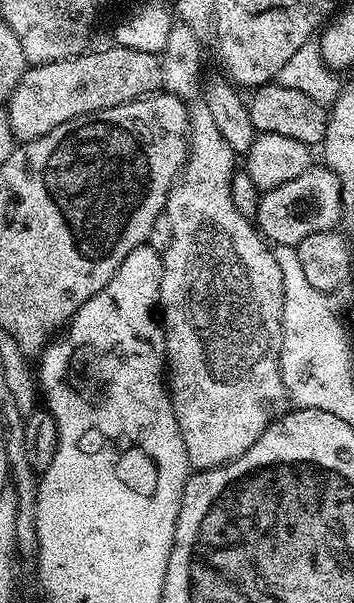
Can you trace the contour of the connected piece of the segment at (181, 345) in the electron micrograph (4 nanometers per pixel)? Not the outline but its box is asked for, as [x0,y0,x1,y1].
[158,22,290,470]

